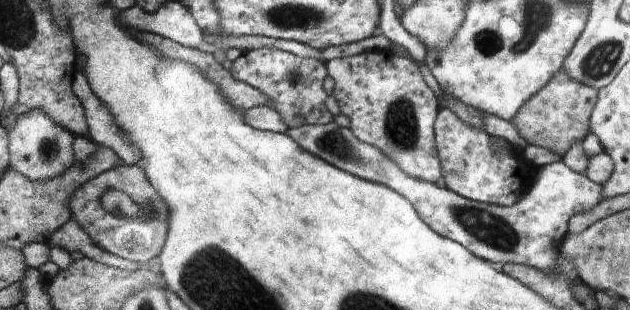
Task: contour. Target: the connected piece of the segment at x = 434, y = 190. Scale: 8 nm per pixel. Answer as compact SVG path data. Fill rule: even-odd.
M334 119L328 124L305 124L298 128L289 128L285 133L292 136L302 148L305 148L305 151L324 159L327 163L333 164L351 175L359 176L361 179L393 188L393 191L399 192L405 196L405 199L413 203L422 219L434 232L463 244L472 252L472 255L481 257L496 266L504 266L506 263L523 264L543 270L552 276L564 274L560 269L559 253L563 239L568 234L568 223L574 215L592 210L605 199L604 188L601 184L593 183L593 180L590 180L586 174L574 172L566 163L557 161L555 165L545 164L543 167L539 167L538 174L532 186L526 191L524 198L512 206L505 207L476 202L460 196L441 184L407 175L397 163L385 155L384 151L357 139L351 128L335 124Z

